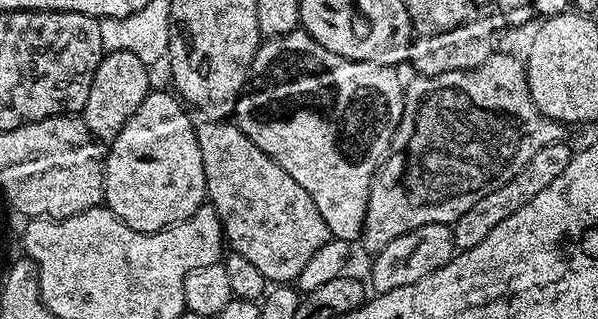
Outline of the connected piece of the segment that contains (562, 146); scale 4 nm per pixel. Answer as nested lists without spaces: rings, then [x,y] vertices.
[[[564,141],[550,143],[550,147],[542,147],[542,151],[536,152],[534,159],[530,159],[530,163],[526,163],[526,167],[522,167],[522,171],[518,171],[510,183],[502,183],[502,187],[498,187],[498,191],[490,191],[490,195],[482,195],[482,199],[478,199],[478,203],[474,203],[474,207],[470,207],[470,211],[466,211],[466,215],[452,225],[457,250],[478,247],[478,243],[482,243],[482,239],[486,239],[486,235],[490,235],[490,231],[502,223],[502,219],[514,215],[518,207],[526,207],[534,195],[540,194],[550,183],[554,183],[554,179],[558,179],[558,175],[562,175],[562,171],[566,171],[573,152],[573,146],[568,146]]]

